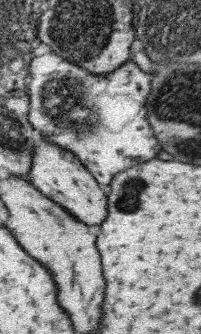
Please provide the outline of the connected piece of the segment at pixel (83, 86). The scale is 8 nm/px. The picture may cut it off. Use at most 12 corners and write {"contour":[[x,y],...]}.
{"contour":[[34,56],[29,122],[107,189],[163,146],[151,77]]}

